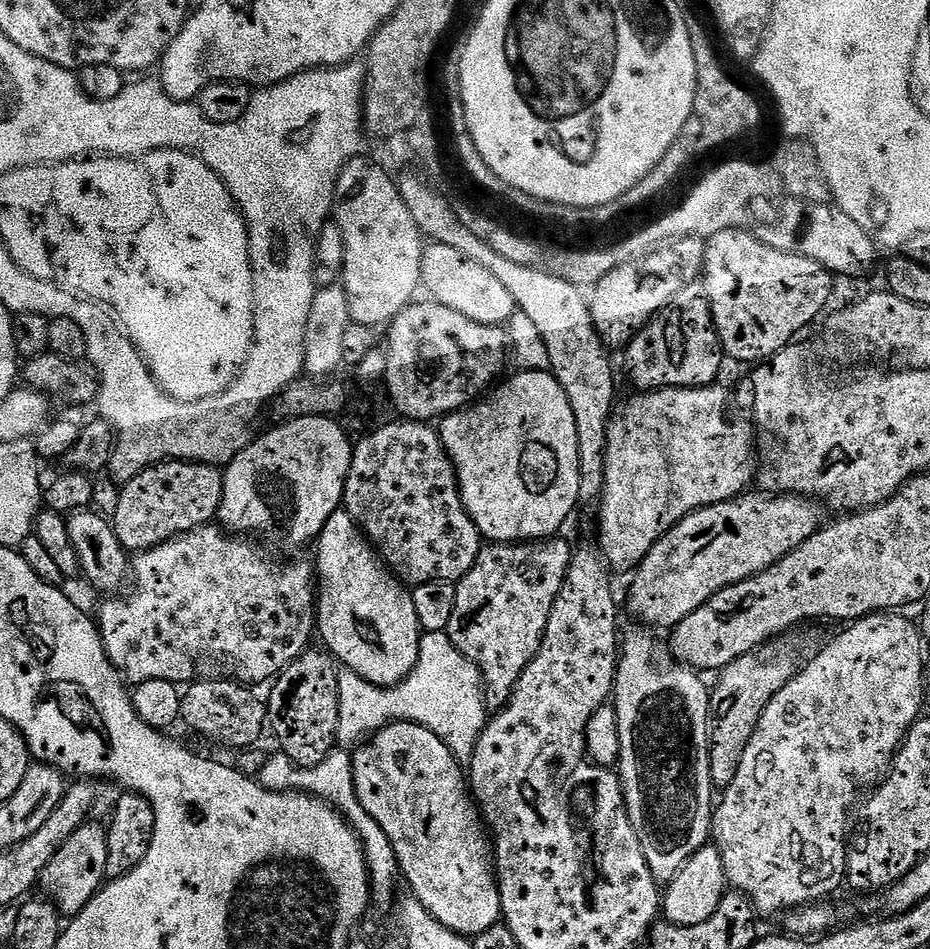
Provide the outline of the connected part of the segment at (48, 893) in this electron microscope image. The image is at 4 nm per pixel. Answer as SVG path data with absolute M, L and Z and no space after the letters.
M87 822L81 825L80 828L75 829L70 834L68 840L54 854L49 865L42 870L39 887L41 889L44 888L45 893L43 892L43 895L55 904L61 917L71 918L77 916L95 898L96 893L100 891L102 885L105 883L107 874L107 834L108 829L104 824L100 825Z

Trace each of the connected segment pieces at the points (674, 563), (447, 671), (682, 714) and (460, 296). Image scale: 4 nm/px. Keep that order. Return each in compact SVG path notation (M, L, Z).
M750 493L692 512L682 522L675 524L653 546L650 554L646 554L646 558L631 577L632 589L628 592L628 608L642 623L649 624L644 626L649 629L675 628L687 616L694 614L694 610L698 610L698 606L702 606L714 594L726 590L726 586L734 586L746 578L762 574L819 531L822 521L820 521L820 508L816 504L817 501L787 494Z
M447 631L424 632L421 635L420 653L414 670L410 670L407 678L394 686L380 688L377 684L366 682L366 678L347 670L340 670L337 678L338 730L336 743L344 750L352 750L365 743L376 733L381 732L387 724L403 722L417 724L430 730L452 751L457 762L468 762L471 761L478 738L490 719L489 709L484 702L484 690L478 666L456 649L456 644L448 636Z
M647 631L632 632L628 637L623 637L622 647L619 649L619 660L616 666L616 683L614 685L614 707L617 716L618 742L620 743L620 756L618 761L618 775L620 786L624 789L624 805L628 811L628 817L634 828L634 834L638 836L638 842L642 846L642 854L646 858L646 866L650 866L650 874L655 878L657 885L667 886L686 866L688 859L700 848L709 843L712 834L712 818L714 815L714 789L710 778L710 754L708 746L710 743L710 717L708 714L708 702L710 699L709 685L704 685L699 680L693 669L686 664L677 662L671 655L660 653L656 640Z
M433 243L424 253L424 274L422 277L426 288L433 292L435 303L450 306L466 318L474 318L474 322L483 324L507 325L512 315L516 313L517 306L514 298L506 291L506 286L490 274L490 270L482 270L478 262L470 262L466 254L458 254L445 244Z

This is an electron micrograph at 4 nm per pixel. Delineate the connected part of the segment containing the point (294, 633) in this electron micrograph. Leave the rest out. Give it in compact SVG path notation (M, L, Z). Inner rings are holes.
M210 523L156 548L147 548L131 561L130 576L133 581L136 579L132 593L105 599L108 601L98 615L106 654L129 685L165 680L184 686L197 679L196 667L200 664L201 677L223 674L245 686L257 686L263 680L276 680L313 643L312 636L314 640L318 628L313 565L296 560L283 568L267 547L248 540L251 539L229 534L223 527Z

